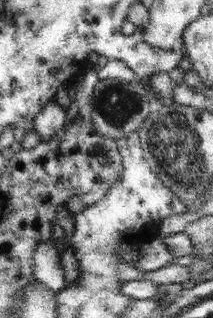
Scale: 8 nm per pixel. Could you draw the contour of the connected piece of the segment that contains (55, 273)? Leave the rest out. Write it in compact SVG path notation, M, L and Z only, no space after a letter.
M52 239L44 240L34 248L33 278L48 290L59 292L66 287L66 279L61 253L55 242Z

